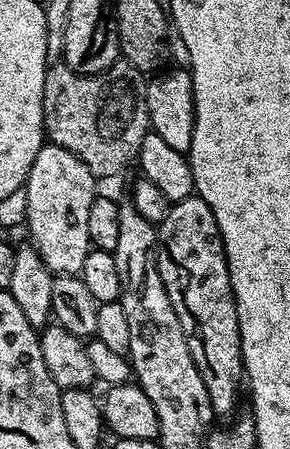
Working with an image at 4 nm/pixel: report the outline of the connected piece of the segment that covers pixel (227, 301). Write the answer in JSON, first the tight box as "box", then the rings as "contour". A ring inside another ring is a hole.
{"box":[157,196,243,415],"contour":[[[190,196],[170,205],[167,216],[157,226],[157,267],[159,276],[163,276],[167,296],[171,296],[175,316],[179,316],[179,324],[183,324],[183,336],[187,336],[191,360],[195,360],[195,368],[199,368],[199,376],[203,376],[203,385],[207,388],[207,396],[211,400],[214,415],[232,415],[232,410],[237,406],[237,393],[240,390],[242,393],[243,390],[239,316],[235,308],[233,285],[227,268],[225,245],[221,239],[219,224],[215,224],[211,208],[207,208],[207,204],[201,198]]]}

